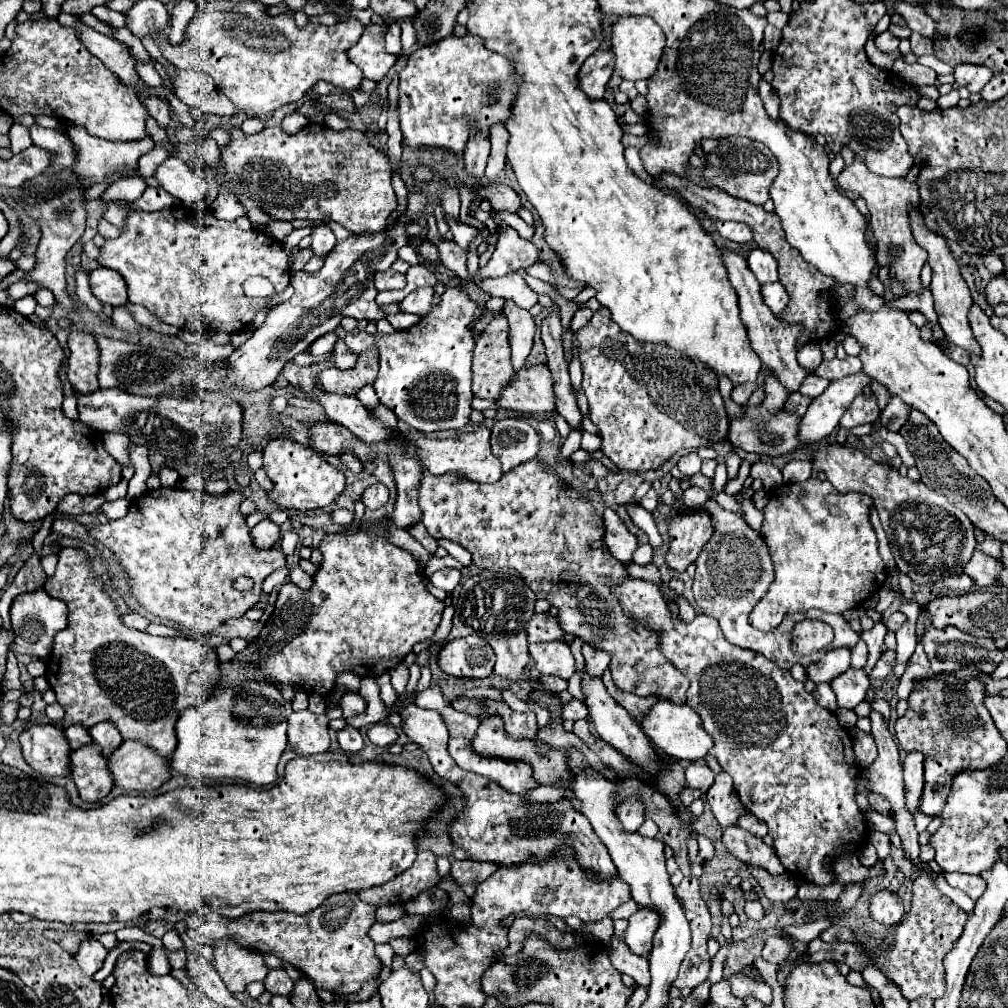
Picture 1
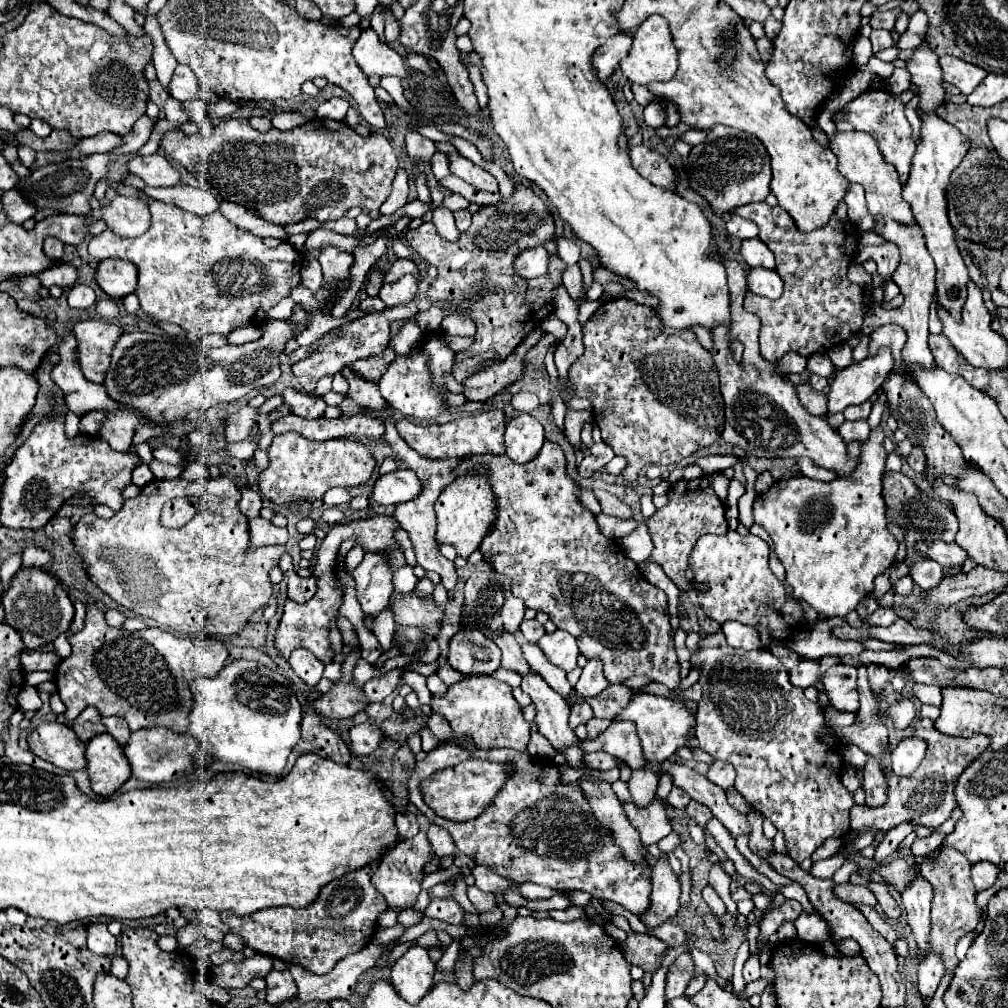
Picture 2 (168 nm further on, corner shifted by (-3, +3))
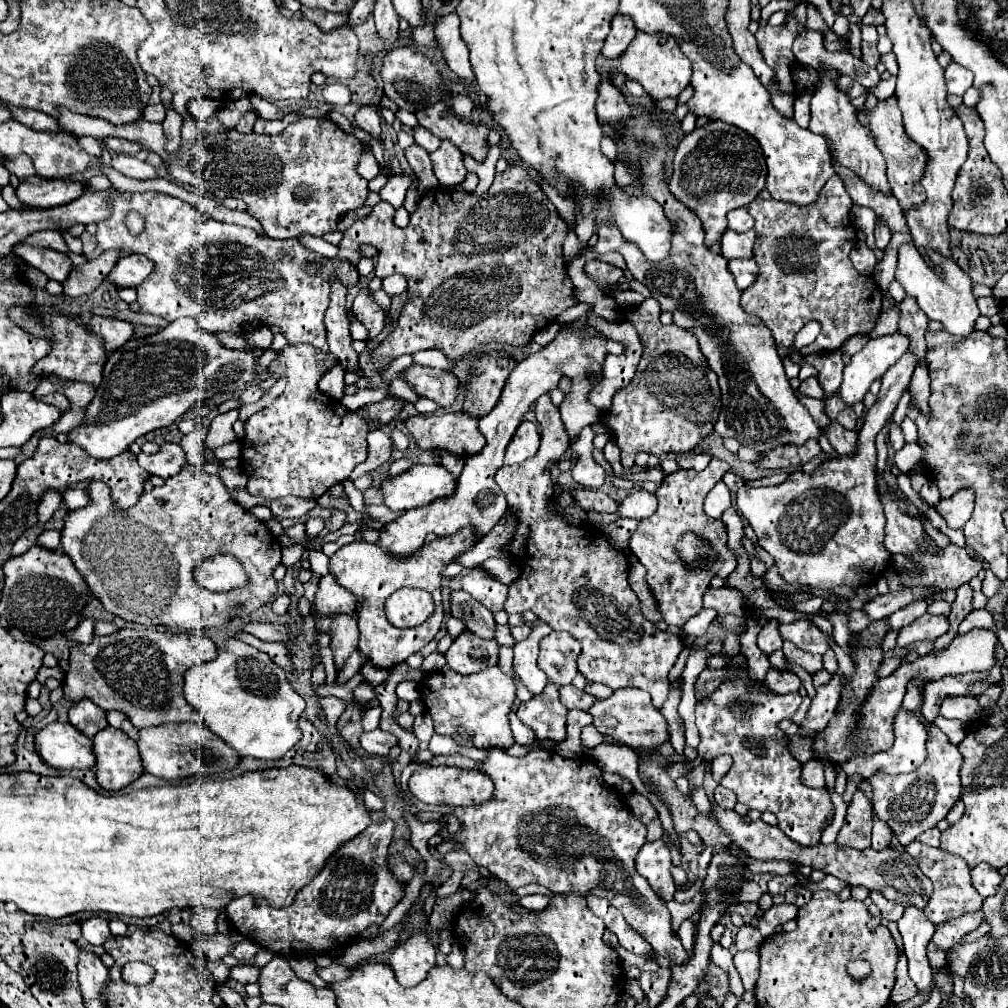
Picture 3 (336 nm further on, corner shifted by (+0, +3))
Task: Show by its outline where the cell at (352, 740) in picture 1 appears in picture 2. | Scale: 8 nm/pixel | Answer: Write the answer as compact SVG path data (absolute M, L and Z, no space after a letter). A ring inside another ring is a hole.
M356 724L348 730L348 738L350 738L350 750L352 754L364 756L370 754L378 748L380 738L382 738L382 730L376 724Z

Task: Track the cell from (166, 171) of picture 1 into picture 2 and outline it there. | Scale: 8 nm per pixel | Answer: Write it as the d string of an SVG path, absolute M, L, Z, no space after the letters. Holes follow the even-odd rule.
M160 154L152 156L134 156L128 162L128 168L132 174L140 176L148 186L162 186L162 188L174 188L182 184L180 172L172 166L172 162Z

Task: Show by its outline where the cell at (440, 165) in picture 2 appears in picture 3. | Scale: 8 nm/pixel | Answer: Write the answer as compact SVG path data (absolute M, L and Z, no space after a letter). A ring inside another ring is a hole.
M415 126L413 128L413 138L415 138L415 142L421 146L421 148L425 148L427 152L433 152L433 150L437 150L439 148L439 138L435 138L427 128L423 128L423 126Z

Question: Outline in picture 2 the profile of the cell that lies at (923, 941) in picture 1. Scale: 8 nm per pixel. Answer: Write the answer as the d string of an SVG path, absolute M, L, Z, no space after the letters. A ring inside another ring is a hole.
M940 846L930 856L926 856L920 864L922 876L936 888L934 900L932 900L932 930L930 930L930 944L928 952L940 952L944 960L944 970L948 974L954 974L954 968L958 966L956 958L956 942L970 930L976 928L980 910L974 904L976 888L970 880L970 862L954 848Z

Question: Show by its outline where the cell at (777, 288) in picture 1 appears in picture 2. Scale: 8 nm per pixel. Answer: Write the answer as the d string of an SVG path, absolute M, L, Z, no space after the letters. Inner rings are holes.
M752 268L750 274L748 274L748 290L754 292L754 294L758 294L758 296L776 300L784 292L784 282L776 274L776 270Z

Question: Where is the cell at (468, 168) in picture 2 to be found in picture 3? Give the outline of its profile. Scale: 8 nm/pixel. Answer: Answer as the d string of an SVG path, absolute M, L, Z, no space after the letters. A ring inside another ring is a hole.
M441 140L437 152L429 152L429 158L433 164L433 174L439 180L439 184L455 186L465 180L467 170L463 164L463 156L453 142Z

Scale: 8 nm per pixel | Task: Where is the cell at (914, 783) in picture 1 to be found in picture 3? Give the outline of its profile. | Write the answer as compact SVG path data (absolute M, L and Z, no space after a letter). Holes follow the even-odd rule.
M899 710L895 714L895 720L893 720L893 734L895 734L895 744L891 750L883 752L883 754L877 754L871 756L871 758L851 758L847 762L841 762L841 764L835 764L835 774L839 772L845 772L847 778L859 774L861 778L871 778L873 774L877 772L887 772L887 774L905 774L905 772L913 772L923 760L925 760L925 742L927 742L927 732L925 732L925 726L923 722L913 714L913 712L905 712L905 710Z

